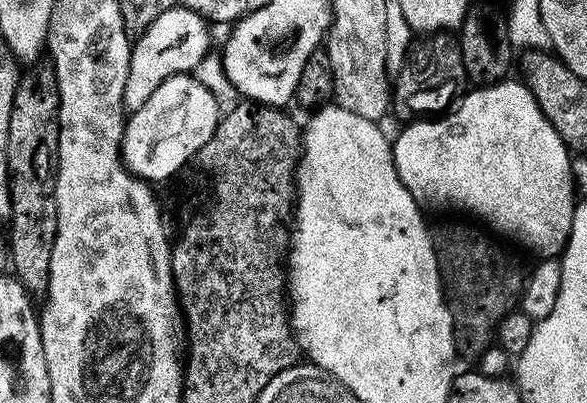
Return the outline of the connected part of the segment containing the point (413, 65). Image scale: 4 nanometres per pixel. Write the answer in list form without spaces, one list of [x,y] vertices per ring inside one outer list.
[[[432,37],[420,52],[409,54],[394,75],[391,110],[403,121],[424,121],[429,117],[447,112],[463,96],[469,82],[466,69],[462,65],[460,44],[452,37]]]

